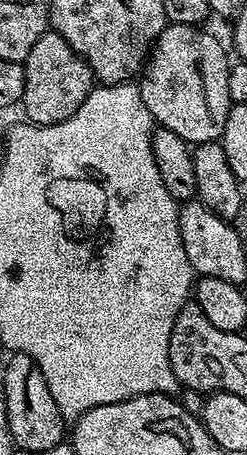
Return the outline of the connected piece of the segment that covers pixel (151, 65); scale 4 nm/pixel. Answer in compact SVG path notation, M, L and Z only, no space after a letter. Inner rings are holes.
M168 23L163 32L155 39L147 62L137 79L141 93L141 101L145 101L145 109L149 109L152 120L159 127L177 133L188 145L214 143L221 137L225 129L225 117L229 117L231 98L229 97L229 58L223 47L199 25L190 23Z

